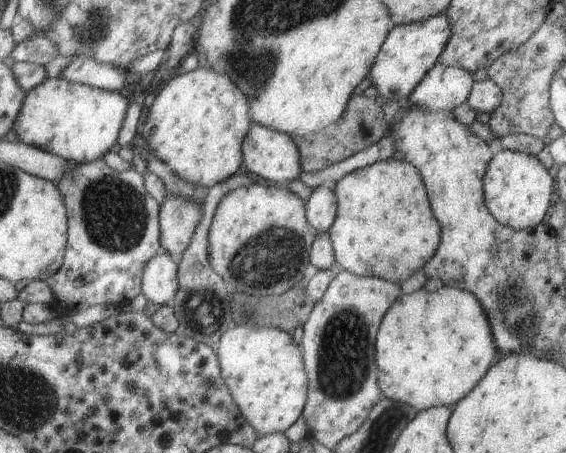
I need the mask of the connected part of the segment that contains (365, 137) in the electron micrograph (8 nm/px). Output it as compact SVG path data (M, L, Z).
M362 94L352 95L345 112L332 125L323 131L318 130L307 135L292 137L300 156L300 169L305 173L313 173L349 158L356 152L380 141L386 135L387 127L377 100L363 97Z

